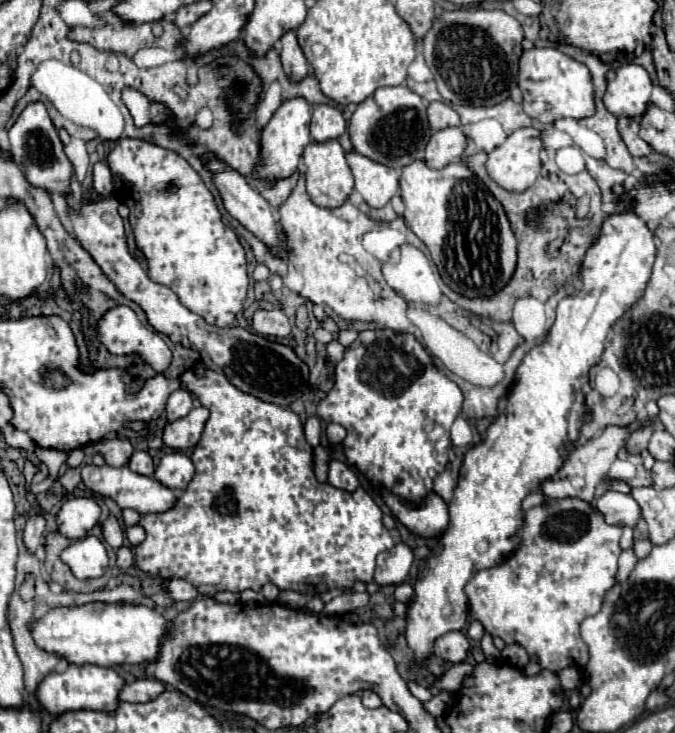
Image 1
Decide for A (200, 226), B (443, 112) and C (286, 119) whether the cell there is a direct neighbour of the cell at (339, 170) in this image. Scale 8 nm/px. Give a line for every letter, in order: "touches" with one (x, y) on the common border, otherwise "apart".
A: apart
B: apart
C: touches (302, 150)

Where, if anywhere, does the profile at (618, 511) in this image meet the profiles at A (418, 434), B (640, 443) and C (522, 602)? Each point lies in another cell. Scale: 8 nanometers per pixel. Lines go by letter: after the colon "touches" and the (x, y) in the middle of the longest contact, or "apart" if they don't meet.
A: apart
B: apart
C: touches (604, 518)

